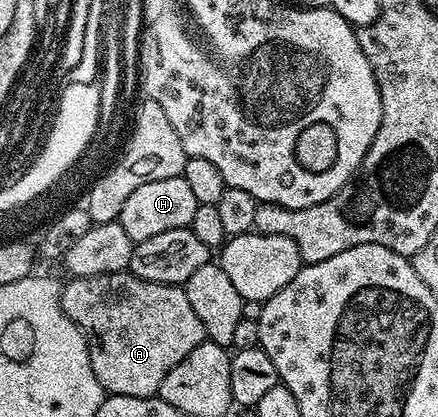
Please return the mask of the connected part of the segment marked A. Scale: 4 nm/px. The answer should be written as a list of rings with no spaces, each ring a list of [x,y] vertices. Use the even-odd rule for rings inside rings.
[[[131,272],[69,277],[67,281],[60,291],[60,307],[87,338],[94,376],[98,376],[98,384],[109,395],[121,394],[134,398],[159,395],[160,385],[169,372],[206,341],[202,320],[198,320],[194,308],[190,308],[190,300],[186,300],[186,292],[180,286],[147,282]]]

